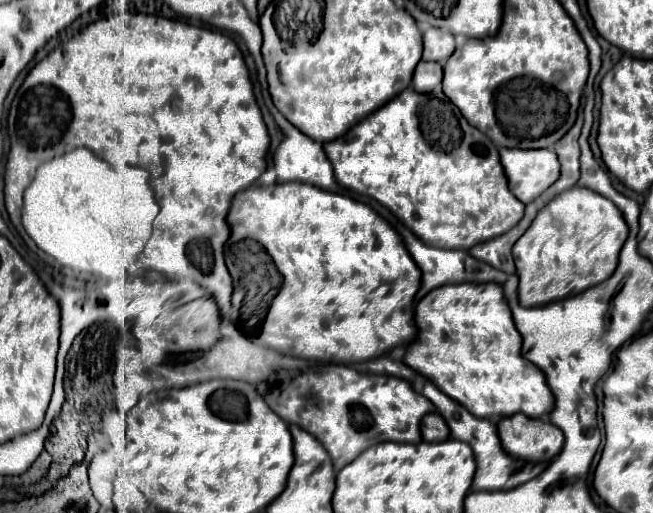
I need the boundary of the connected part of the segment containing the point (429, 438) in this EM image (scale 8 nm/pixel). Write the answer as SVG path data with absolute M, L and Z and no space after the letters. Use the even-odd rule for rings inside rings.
M430 412L422 418L422 440L424 442L444 442L450 438L450 430L438 412Z

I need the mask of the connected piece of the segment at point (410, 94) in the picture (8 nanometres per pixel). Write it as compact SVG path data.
M440 88L430 94L404 90L380 110L354 126L352 134L324 142L336 180L360 194L368 194L390 208L420 240L432 246L470 250L474 244L492 240L514 228L524 216L524 204L508 190L498 148L456 110Z

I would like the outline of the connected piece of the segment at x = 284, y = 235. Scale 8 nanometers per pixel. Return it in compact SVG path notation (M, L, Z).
M286 182L286 184L272 184L272 186L250 186L234 196L232 208L228 212L228 226L230 226L230 238L224 246L224 258L226 258L226 266L228 266L228 272L234 282L234 290L242 292L238 314L234 318L234 328L240 334L244 334L246 338L266 344L282 354L288 352L298 358L332 360L332 362L348 362L348 364L366 362L370 358L382 356L390 348L400 346L400 344L410 344L416 338L418 330L414 324L412 300L414 300L416 290L420 288L420 270L412 262L410 254L406 252L400 236L392 230L392 226L382 216L378 216L372 208L368 208L366 204L346 198L346 196L326 192L312 184L300 184L300 182Z

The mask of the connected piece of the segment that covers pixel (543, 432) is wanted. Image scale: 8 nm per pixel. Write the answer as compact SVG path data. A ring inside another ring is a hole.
M514 414L502 418L498 424L502 448L516 458L530 462L548 462L562 450L564 436L548 420Z

